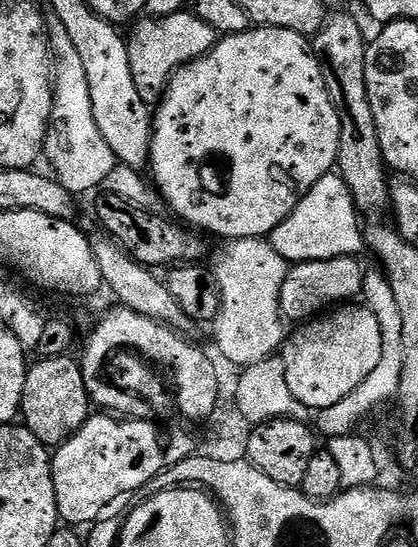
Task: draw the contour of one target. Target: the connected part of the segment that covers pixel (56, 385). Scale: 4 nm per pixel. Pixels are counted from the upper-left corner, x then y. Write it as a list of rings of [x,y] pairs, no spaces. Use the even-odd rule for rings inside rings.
[[[72,356],[46,357],[37,359],[28,366],[23,383],[23,399],[21,400],[20,420],[26,429],[47,447],[61,445],[91,415],[91,402],[87,387],[84,386],[83,371],[80,364]]]

